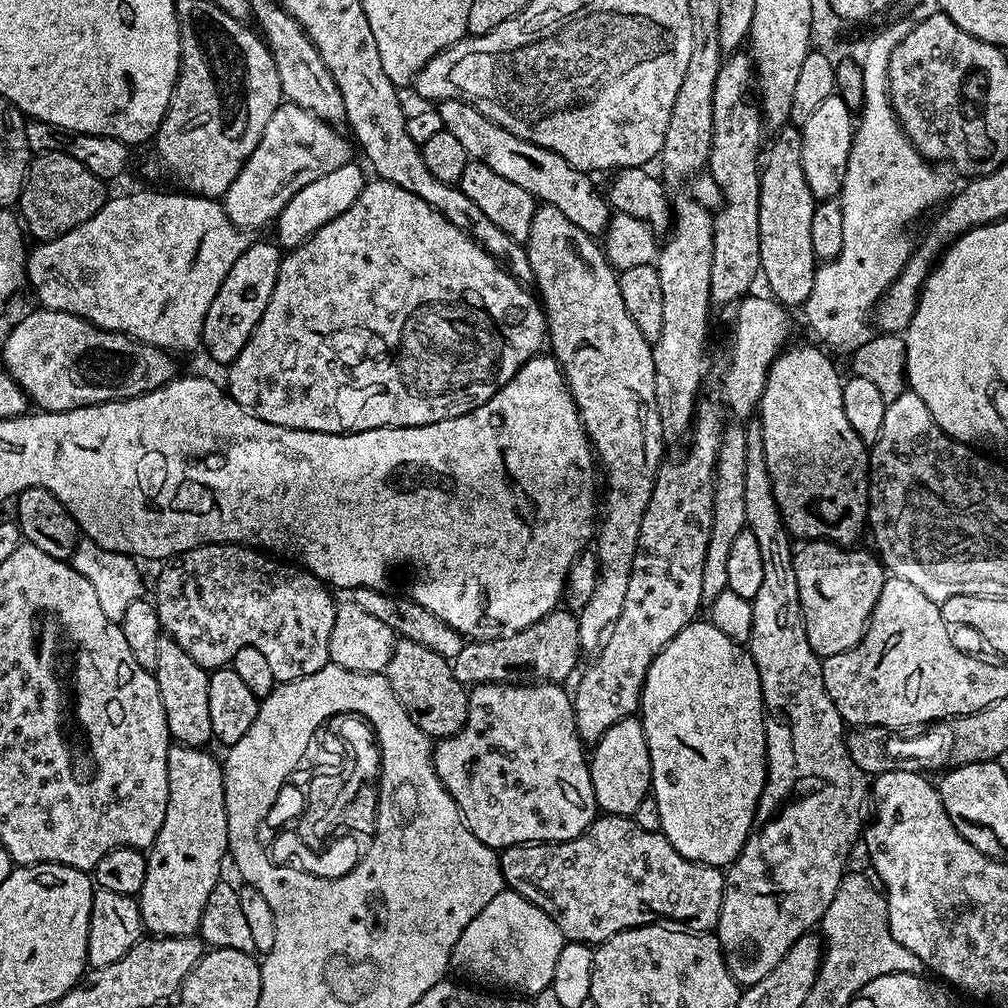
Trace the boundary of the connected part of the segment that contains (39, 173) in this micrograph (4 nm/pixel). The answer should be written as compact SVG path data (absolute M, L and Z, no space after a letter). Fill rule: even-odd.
M67 151L44 152L41 156L39 153L28 165L28 176L24 180L18 212L21 212L19 215L27 231L32 231L37 241L53 240L98 214L106 199L104 188L105 181L86 170L86 166L68 155Z

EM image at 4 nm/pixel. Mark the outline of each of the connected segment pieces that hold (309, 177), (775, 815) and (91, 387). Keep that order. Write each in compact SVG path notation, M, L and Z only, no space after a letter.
M281 102L270 122L266 122L266 130L258 146L222 198L224 212L230 222L245 230L257 230L263 224L271 225L286 202L290 202L302 186L310 186L310 182L318 182L322 174L330 174L338 170L338 166L346 166L353 159L353 145L349 137L345 133L344 137L340 131L339 127L302 110L302 106Z
M752 422L750 426L747 425L746 428L746 487L744 490L746 497L746 527L750 530L750 534L754 534L754 538L758 541L758 546L762 553L762 587L758 589L758 594L751 601L752 637L749 638L746 647L754 658L754 666L758 666L760 685L762 686L768 773L764 779L764 792L760 795L760 801L756 807L756 819L752 832L748 836L748 841L742 846L738 858L733 860L727 869L724 878L722 910L714 929L714 935L720 942L720 949L724 952L724 964L730 970L730 974L735 978L737 984L749 986L762 982L782 962L791 946L794 945L794 942L811 933L819 925L820 921L824 919L830 902L834 902L834 894L838 890L840 880L846 875L844 863L847 862L848 855L852 852L852 847L858 844L858 841L861 839L862 820L860 824L860 811L866 808L866 793L869 791L870 784L866 779L866 773L858 770L858 766L854 766L854 758L850 758L844 719L838 714L834 702L830 702L830 694L826 694L826 686L822 682L821 657L817 656L816 651L812 649L810 642L806 638L806 626L804 625L800 599L798 598L798 582L794 574L793 541L790 539L788 527L784 524L778 502L774 498L774 486L770 482L770 470L766 466L766 450L762 446L762 434L760 433L759 423L756 422Z
M43 306L37 307L37 312L28 312L12 329L8 332L8 337L4 340L4 360L2 360L3 368L8 371L14 378L14 382L28 395L29 401L37 409L45 412L65 412L66 410L74 410L75 408L85 408L87 404L105 404L108 400L129 400L135 396L146 394L150 390L158 390L164 384L168 384L177 375L178 369L171 355L165 352L163 348L155 348L149 344L142 344L135 340L133 336L127 336L121 332L108 332L104 328L94 326L89 320L78 318L74 314L66 314L65 312L55 312Z

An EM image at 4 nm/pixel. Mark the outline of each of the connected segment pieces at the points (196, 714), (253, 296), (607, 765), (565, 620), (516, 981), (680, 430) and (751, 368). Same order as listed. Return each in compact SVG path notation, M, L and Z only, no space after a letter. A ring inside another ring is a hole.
M164 634L161 635L158 642L158 666L154 675L158 682L158 690L162 694L162 710L166 710L169 737L175 743L185 744L191 748L204 748L208 746L208 743L213 743L214 737L210 726L209 669L198 666L198 662L194 662L194 658L190 658L190 654L186 654L186 650L182 650L182 646L178 646L178 642L174 642L171 636Z
M253 242L242 254L242 258L234 262L214 302L210 302L210 310L204 319L202 344L205 349L208 347L209 354L221 366L227 366L238 358L242 346L246 346L253 330L258 326L266 310L266 302L270 302L270 294L274 294L274 282L278 278L282 252L275 243L272 244Z
M629 718L610 726L591 749L590 767L597 809L610 816L635 817L638 802L650 795L652 787L648 739L639 719Z
M557 610L534 622L534 626L518 630L518 634L510 634L497 640L468 640L462 646L458 658L450 663L454 678L458 678L458 682L465 686L513 682L560 684L572 671L577 671L581 663L580 656L582 657L582 649L578 642L576 616L568 610Z
M505 890L498 893L496 897L489 902L482 914L462 930L462 938L452 951L451 967L456 968L464 976L469 976L472 980L477 980L477 985L488 986L484 984L493 984L493 989L507 990L512 994L539 994L549 991L554 978L554 962L558 962L558 954L562 954L566 941L564 936L558 930L558 926L547 914L538 906L534 906L526 898L522 898L517 892Z
M688 194L674 200L672 226L668 241L661 243L654 261L658 282L662 282L662 334L652 344L654 354L654 394L658 402L658 418L662 422L665 441L683 441L692 431L698 401L701 399L700 383L704 380L704 343L708 340L708 308L713 307L710 294L710 254L714 248L712 230L713 213L704 209Z
M749 294L735 305L732 345L728 348L728 361L720 372L720 400L736 416L748 416L751 412L753 415L766 386L768 367L781 349L793 339L792 316L788 313L791 311L771 295L756 295Z

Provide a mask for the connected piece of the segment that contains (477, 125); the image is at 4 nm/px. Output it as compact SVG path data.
M463 98L439 101L438 111L444 123L444 131L458 138L469 160L477 160L490 166L494 174L502 174L502 178L514 182L514 186L522 186L522 190L536 197L537 201L553 204L587 236L603 237L610 219L610 205L601 191L599 194L592 185L593 177L589 173L572 168L570 162L554 154L554 150L538 146L526 138L518 138L518 134L510 134L510 130L483 116L475 106Z

